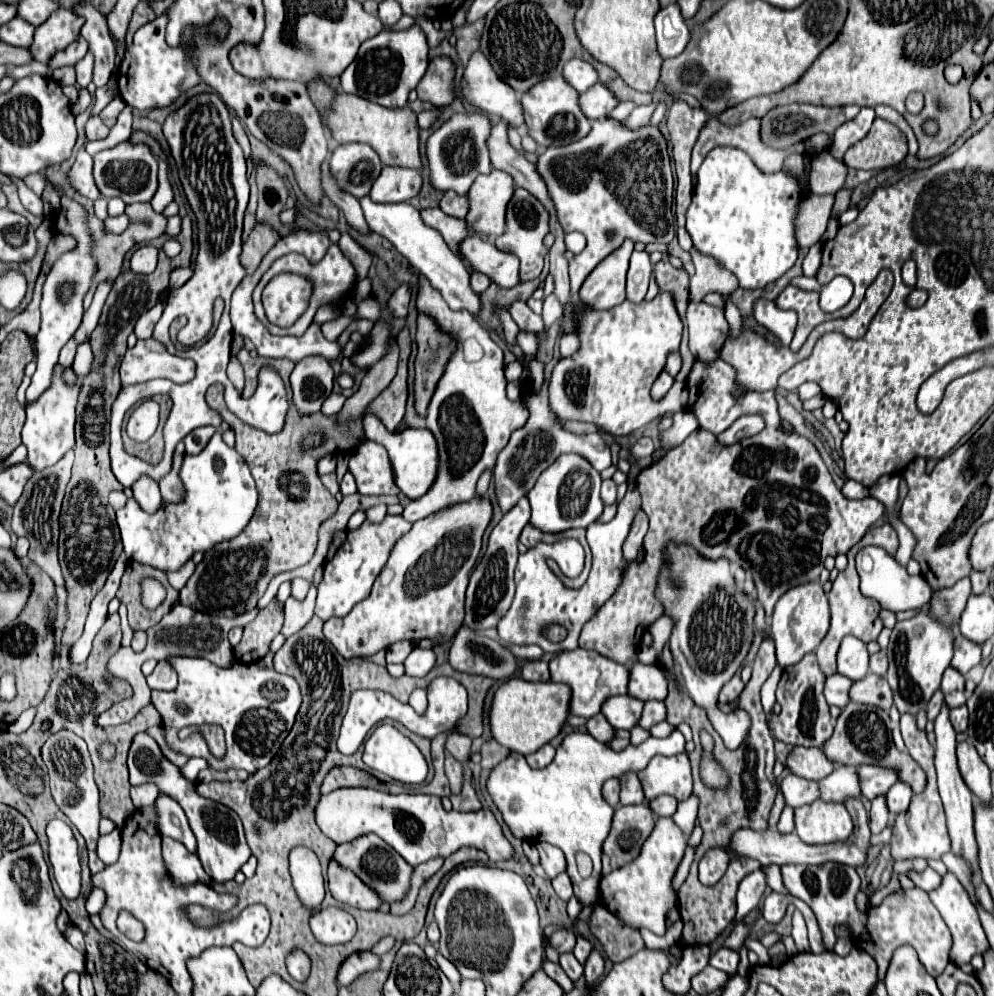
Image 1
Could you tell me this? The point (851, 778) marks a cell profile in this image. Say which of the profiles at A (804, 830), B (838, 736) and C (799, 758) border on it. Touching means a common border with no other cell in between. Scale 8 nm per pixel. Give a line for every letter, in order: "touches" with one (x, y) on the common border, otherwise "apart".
A: touches (831, 801)
B: touches (847, 765)
C: touches (828, 774)

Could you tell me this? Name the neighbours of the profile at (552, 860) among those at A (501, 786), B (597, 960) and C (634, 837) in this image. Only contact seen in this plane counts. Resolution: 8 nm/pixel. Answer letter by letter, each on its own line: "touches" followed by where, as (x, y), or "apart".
A: touches (556, 847)
B: apart
C: apart

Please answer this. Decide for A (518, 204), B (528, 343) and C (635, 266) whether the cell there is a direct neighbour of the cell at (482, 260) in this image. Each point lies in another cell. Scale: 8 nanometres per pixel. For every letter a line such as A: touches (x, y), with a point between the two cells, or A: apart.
A: touches (510, 253)
B: apart
C: apart

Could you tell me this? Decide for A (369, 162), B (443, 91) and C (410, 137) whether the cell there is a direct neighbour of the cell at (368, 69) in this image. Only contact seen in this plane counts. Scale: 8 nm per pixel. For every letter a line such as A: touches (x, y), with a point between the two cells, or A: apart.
A: apart
B: touches (423, 75)
C: touches (372, 101)

